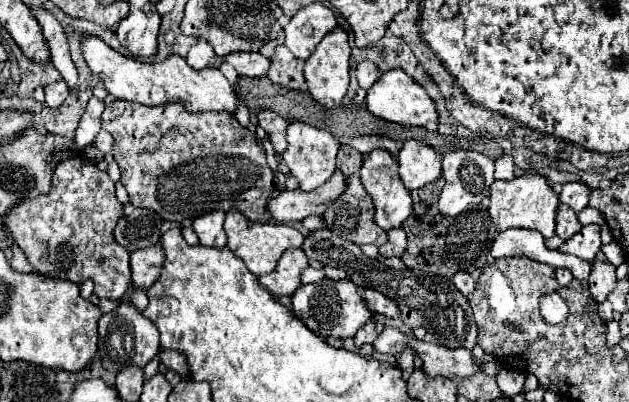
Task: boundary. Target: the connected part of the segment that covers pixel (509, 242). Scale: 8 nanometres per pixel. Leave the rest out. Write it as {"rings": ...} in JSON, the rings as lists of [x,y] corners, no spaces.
{"rings":[[[507,229],[503,233],[497,233],[493,247],[493,257],[529,257],[539,263],[552,267],[567,267],[575,279],[583,281],[589,277],[591,265],[587,261],[581,261],[579,257],[571,257],[569,253],[559,250],[547,249],[545,237],[541,233],[535,233],[533,229]]]}

